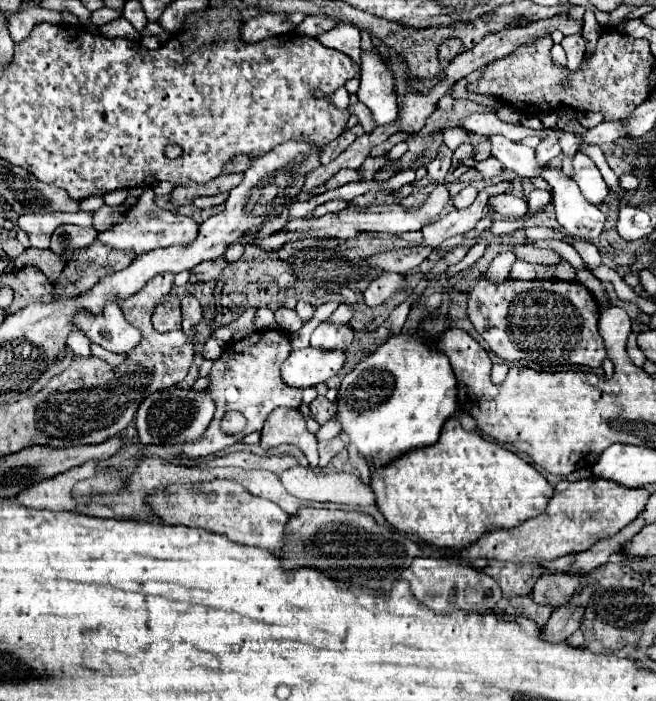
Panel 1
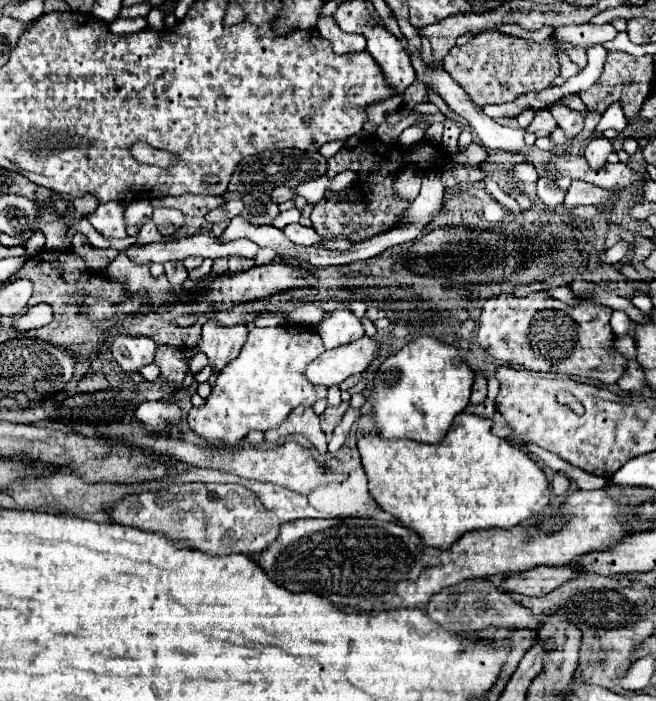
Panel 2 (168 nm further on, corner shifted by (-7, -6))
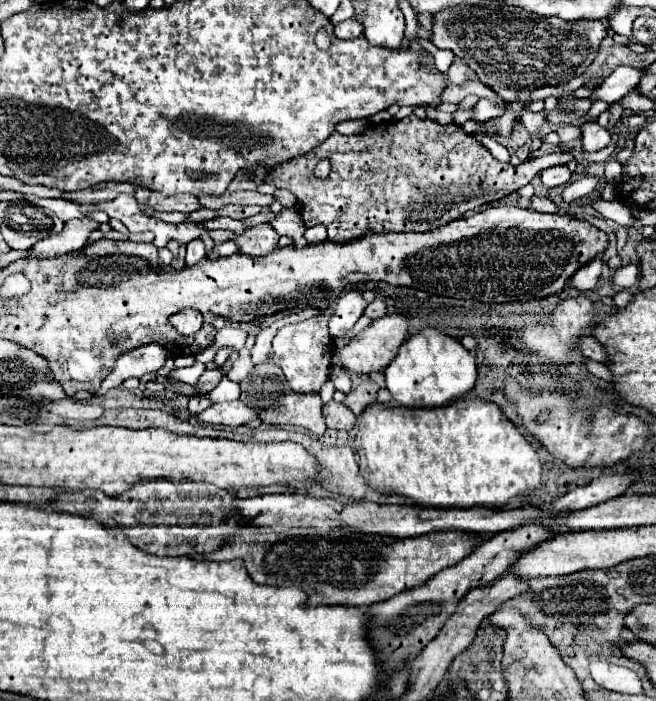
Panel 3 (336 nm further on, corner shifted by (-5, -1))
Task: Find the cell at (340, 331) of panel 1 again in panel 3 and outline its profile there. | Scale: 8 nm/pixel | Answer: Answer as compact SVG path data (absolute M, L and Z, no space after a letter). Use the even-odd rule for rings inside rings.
M348 290L338 302L336 302L336 312L328 324L330 328L330 336L332 338L340 338L346 330L350 330L358 318L362 316L364 308L368 306L368 302L362 298L360 290Z

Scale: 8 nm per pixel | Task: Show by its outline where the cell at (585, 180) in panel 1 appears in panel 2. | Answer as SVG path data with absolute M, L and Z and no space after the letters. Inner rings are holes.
M594 137L588 145L586 145L586 161L592 169L600 169L606 163L606 157L612 153L612 143L606 137Z

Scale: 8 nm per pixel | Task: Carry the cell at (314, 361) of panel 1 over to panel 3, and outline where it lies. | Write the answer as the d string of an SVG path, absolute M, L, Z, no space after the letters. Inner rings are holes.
M386 314L378 320L374 320L370 326L366 326L346 348L338 350L334 356L340 360L340 364L354 372L354 374L370 374L370 372L380 372L388 366L388 362L392 362L398 354L398 348L402 346L402 342L408 338L408 320L402 314Z

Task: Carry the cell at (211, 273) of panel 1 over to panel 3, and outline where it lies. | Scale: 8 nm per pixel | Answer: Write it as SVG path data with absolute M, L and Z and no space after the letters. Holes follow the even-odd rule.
M260 224L246 230L242 236L236 236L234 242L240 246L240 252L246 256L268 256L278 248L280 234L270 224Z

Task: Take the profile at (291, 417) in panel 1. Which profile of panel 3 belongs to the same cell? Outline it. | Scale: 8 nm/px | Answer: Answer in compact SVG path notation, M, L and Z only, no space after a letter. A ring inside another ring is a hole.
M264 362L264 364L256 364L254 370L248 374L248 378L244 378L240 382L240 388L242 388L242 394L240 394L240 400L248 406L248 400L250 406L258 412L258 418L266 424L292 424L292 426L302 426L302 428L308 428L312 434L316 436L322 436L326 426L324 426L324 416L322 416L322 400L320 400L320 394L314 392L314 394L298 394L294 392L282 370L274 364L274 362Z

